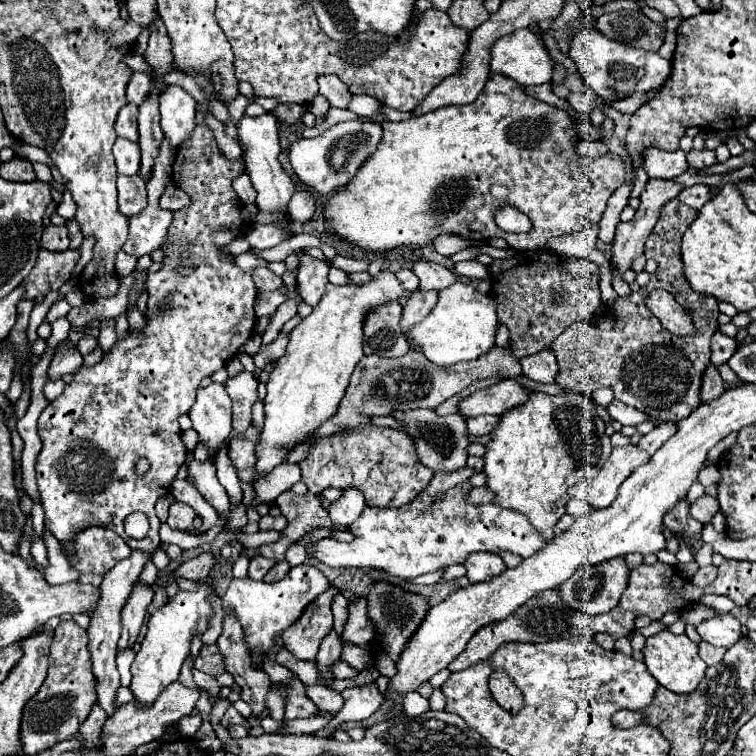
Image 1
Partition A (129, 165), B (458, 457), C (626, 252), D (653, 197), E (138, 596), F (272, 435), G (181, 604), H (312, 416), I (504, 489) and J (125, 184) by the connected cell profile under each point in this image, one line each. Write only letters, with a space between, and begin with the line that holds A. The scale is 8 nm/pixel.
A
B
C D
E
F H
G
I
J

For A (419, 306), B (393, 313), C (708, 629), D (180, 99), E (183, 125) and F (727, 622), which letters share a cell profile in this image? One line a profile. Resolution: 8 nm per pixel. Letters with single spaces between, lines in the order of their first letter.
A
B
C F
D E

